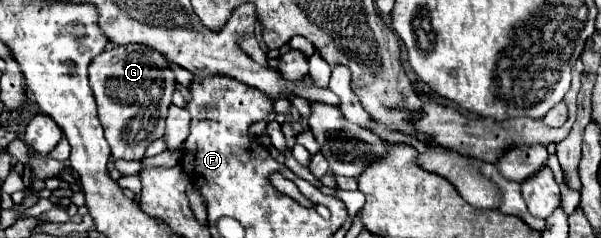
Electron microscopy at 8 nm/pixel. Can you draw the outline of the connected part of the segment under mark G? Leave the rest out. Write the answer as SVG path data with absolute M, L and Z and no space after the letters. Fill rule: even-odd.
M126 45L126 47L114 47L110 51L104 51L102 55L94 57L94 63L90 63L90 87L94 91L94 99L98 103L98 119L104 127L104 137L110 143L112 155L118 159L142 159L146 147L162 137L164 131L164 119L166 119L166 107L172 103L172 91L174 91L174 75L164 67L162 55L158 57L152 49L142 45ZM154 85L160 85L160 89L154 93L150 91Z

